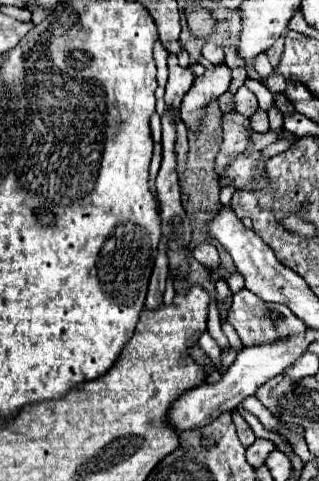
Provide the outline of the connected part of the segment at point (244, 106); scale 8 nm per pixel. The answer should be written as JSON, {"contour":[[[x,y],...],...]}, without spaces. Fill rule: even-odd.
{"contour":[[[239,87],[237,93],[233,95],[233,101],[235,101],[235,107],[231,113],[239,113],[249,119],[253,111],[257,111],[257,97],[247,87]]]}

